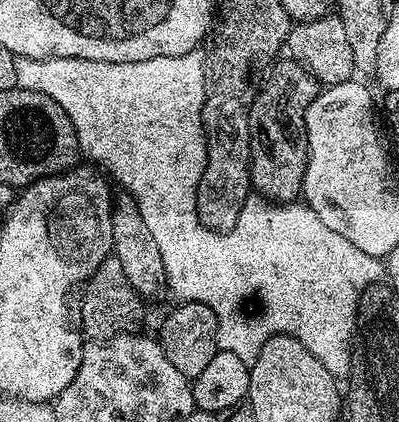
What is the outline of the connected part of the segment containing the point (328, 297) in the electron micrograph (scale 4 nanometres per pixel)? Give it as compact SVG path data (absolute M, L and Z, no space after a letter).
M203 51L187 52L181 56L155 56L148 58L146 62L102 62L101 60L91 60L90 58L58 58L52 56L49 60L35 60L29 56L17 56L16 65L18 66L18 82L20 87L26 90L34 90L38 94L46 94L46 98L54 98L58 106L70 118L70 122L76 131L78 146L85 157L89 156L93 160L93 165L99 166L113 181L117 180L121 184L123 191L128 193L136 200L138 210L141 211L142 221L146 222L147 229L150 230L151 237L155 239L159 253L162 254L162 264L165 267L164 282L167 291L172 291L177 301L189 304L198 302L210 306L216 315L216 347L219 351L238 354L242 362L249 366L258 358L258 354L271 336L293 336L314 354L330 370L330 374L337 378L347 377L352 367L352 349L354 347L354 333L356 330L356 307L358 298L370 287L371 284L379 284L382 280L382 260L379 256L365 254L358 250L354 242L342 238L342 234L334 234L314 210L310 210L308 205L303 202L289 202L286 204L277 204L271 200L265 200L255 194L249 195L248 201L242 206L238 214L236 228L229 232L215 232L210 230L205 224L200 223L196 213L196 187L204 173L204 167L208 161L208 141L204 130L206 119L206 85L204 82L204 70L206 67L206 56Z

